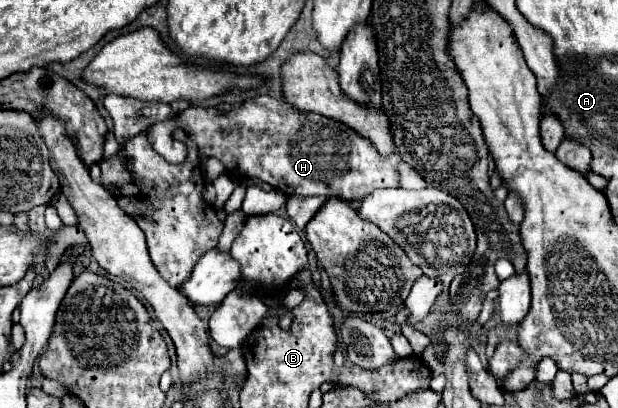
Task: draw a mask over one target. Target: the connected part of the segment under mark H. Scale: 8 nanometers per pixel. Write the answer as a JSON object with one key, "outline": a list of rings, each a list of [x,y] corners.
{"outline":[[[265,94],[247,98],[243,104],[231,108],[229,112],[219,112],[217,108],[191,106],[171,120],[153,124],[147,132],[147,140],[153,146],[153,150],[168,162],[181,164],[187,157],[187,147],[173,138],[175,128],[183,128],[187,136],[195,140],[197,148],[203,152],[205,158],[217,158],[225,168],[229,168],[227,174],[233,180],[243,182],[247,178],[261,178],[263,182],[271,184],[279,192],[285,192],[287,196],[337,196],[343,200],[359,200],[375,188],[399,188],[401,156],[397,152],[393,152],[391,156],[379,156],[375,146],[347,124],[315,112],[297,110],[285,100],[271,98]]]}

